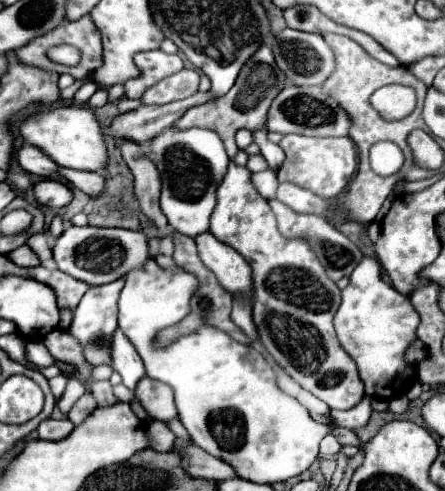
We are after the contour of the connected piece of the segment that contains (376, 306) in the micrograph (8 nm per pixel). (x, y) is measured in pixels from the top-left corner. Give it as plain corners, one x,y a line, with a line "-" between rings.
365,257
351,273
351,283
343,289
343,303
335,315
335,331
343,349
359,367
359,377
365,383
365,393
377,399
393,399
405,395
409,385
417,379
413,365
405,361
407,349
417,341
419,315
409,297
395,291
381,279
379,263

